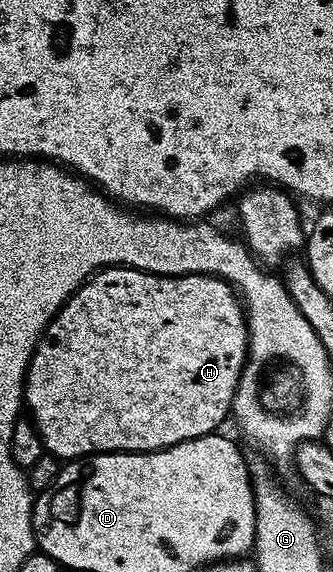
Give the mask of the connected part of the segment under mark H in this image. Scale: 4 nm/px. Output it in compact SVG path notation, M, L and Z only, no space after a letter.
M104 267L94 272L70 300L54 314L54 320L46 326L46 333L38 340L30 367L26 371L24 403L30 412L29 418L38 428L42 446L59 461L80 459L95 453L108 451L163 451L177 443L196 437L213 435L231 414L234 394L238 392L238 382L242 368L247 361L246 316L243 304L233 287L217 275L153 275L131 267Z

